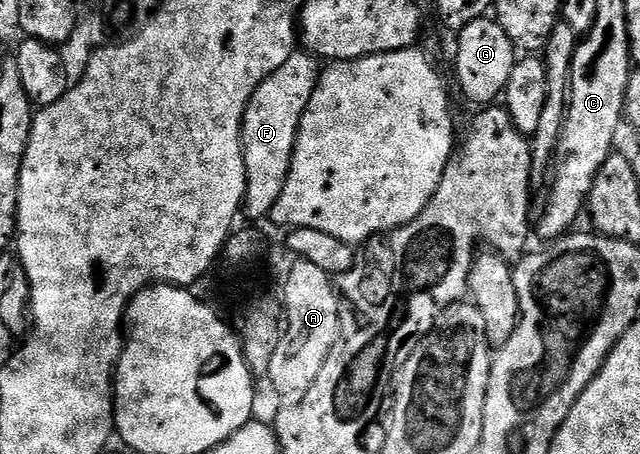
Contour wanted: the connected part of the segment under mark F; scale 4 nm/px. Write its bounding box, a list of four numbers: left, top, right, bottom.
[241,52,322,219]

